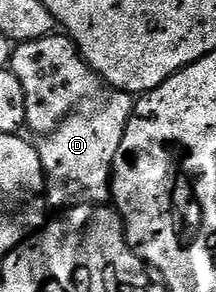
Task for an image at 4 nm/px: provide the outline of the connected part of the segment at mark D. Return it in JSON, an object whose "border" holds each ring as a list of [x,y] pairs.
{"border":[[[113,91],[102,107],[86,115],[68,115],[49,135],[40,136],[37,152],[45,174],[44,202],[56,209],[71,207],[95,207],[110,202],[113,190],[113,166],[115,153],[127,129],[127,121],[133,116],[134,96],[128,91]]]}

